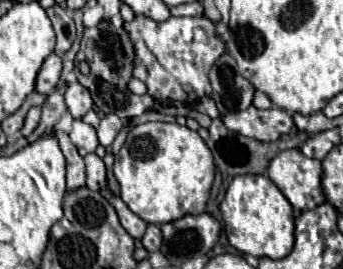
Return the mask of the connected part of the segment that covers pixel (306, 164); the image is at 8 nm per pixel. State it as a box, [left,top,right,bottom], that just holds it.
[268,149,326,211]

